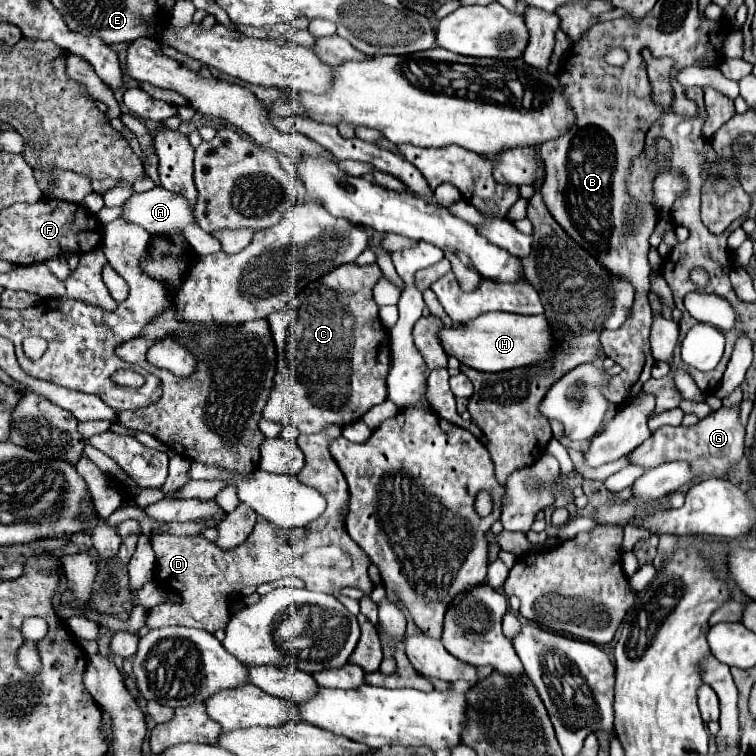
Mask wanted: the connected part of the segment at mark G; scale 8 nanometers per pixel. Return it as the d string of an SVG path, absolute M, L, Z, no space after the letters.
M739 405L733 409L721 407L719 411L711 413L709 417L701 419L693 427L659 427L645 439L637 449L629 453L629 463L639 465L643 469L659 467L667 461L687 461L695 479L703 477L723 477L743 459L745 455L745 427L739 423Z

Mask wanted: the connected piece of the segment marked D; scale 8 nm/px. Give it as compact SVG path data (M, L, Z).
M327 425L325 431L313 435L299 435L299 447L305 456L305 467L297 475L303 484L315 487L327 501L327 509L321 517L307 525L305 539L293 537L285 539L281 535L283 527L275 527L267 521L259 521L249 537L233 550L217 549L211 541L191 535L191 537L173 537L173 535L153 535L151 545L157 555L157 573L155 583L163 589L173 589L181 593L183 603L162 603L150 609L147 614L147 627L195 627L209 633L225 629L231 615L229 607L237 599L251 595L257 585L277 581L283 577L299 577L307 589L321 593L337 593L343 587L361 589L365 595L373 591L373 583L367 575L369 557L357 549L351 537L345 531L343 509L349 503L347 481L337 467L335 459L329 453L331 441L341 437L343 427Z

